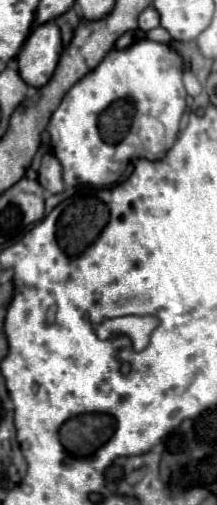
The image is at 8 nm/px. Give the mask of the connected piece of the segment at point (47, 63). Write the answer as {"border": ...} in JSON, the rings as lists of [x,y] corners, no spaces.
{"border":[[[52,21],[38,25],[18,55],[22,79],[38,89],[46,85],[58,65],[60,51],[62,51],[60,29]]]}

